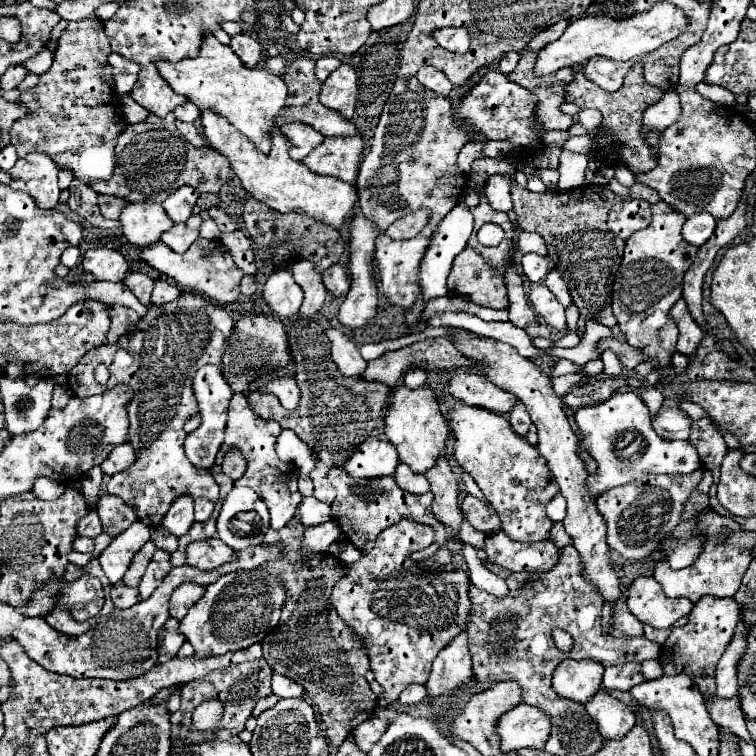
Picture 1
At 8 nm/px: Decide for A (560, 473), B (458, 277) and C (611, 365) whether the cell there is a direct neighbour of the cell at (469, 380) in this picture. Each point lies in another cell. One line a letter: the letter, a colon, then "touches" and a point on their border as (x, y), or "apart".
A: touches (498, 386)
B: apart
C: apart

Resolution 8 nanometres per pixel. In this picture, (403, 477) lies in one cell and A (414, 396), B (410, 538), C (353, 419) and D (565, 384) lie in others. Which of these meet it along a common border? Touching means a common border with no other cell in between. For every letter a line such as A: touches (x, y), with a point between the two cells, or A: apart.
A: touches (411, 469)
B: apart
C: apart
D: apart

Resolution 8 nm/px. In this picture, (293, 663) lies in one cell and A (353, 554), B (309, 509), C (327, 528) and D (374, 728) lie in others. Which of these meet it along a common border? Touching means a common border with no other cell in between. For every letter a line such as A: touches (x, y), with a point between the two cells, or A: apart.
A: touches (342, 561)
B: touches (300, 520)
C: touches (299, 548)
D: touches (360, 723)

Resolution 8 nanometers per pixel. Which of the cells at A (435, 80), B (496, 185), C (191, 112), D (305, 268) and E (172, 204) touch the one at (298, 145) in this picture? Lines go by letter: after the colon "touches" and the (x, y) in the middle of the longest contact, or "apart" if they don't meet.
A: apart
B: apart
C: apart
D: apart
E: apart

